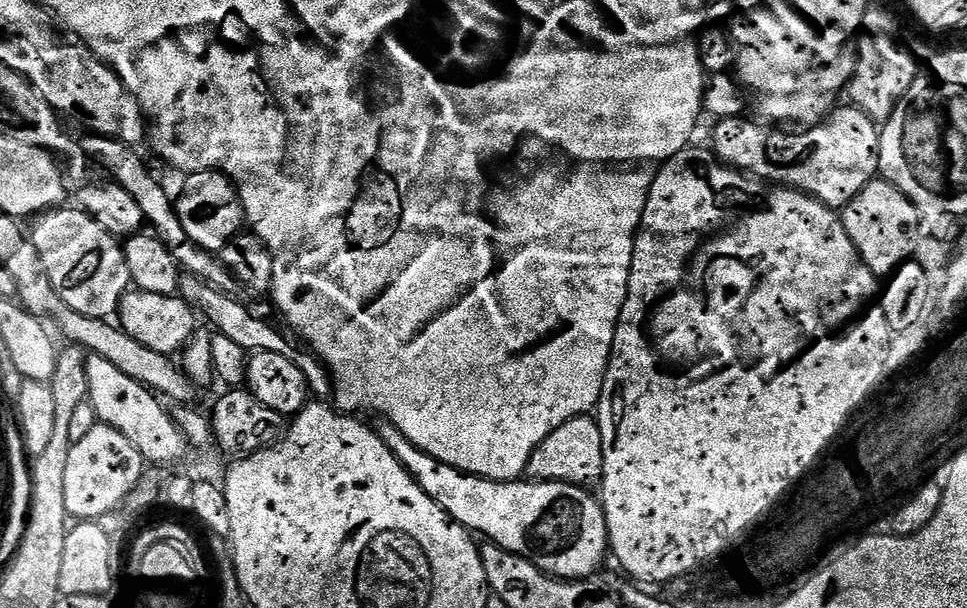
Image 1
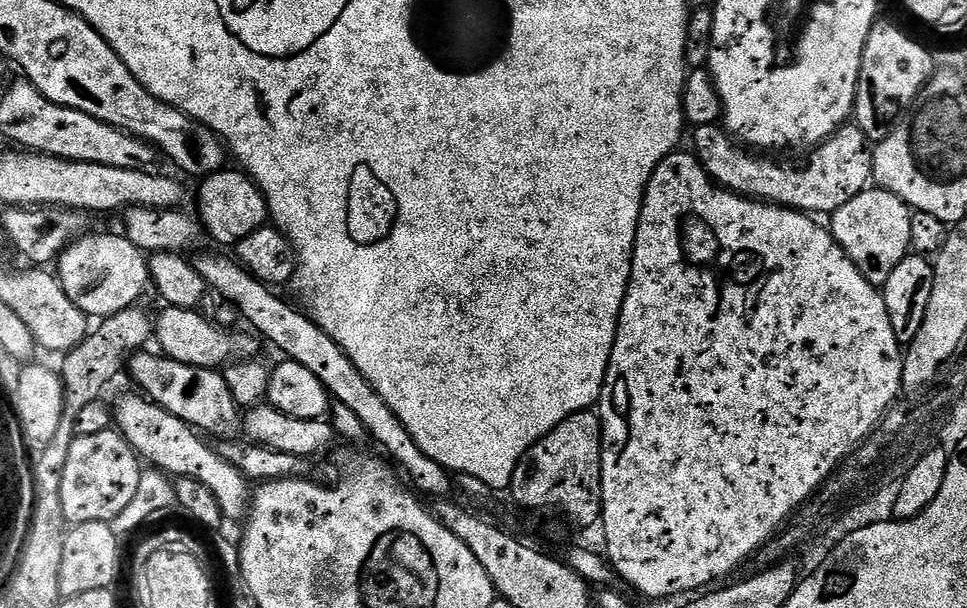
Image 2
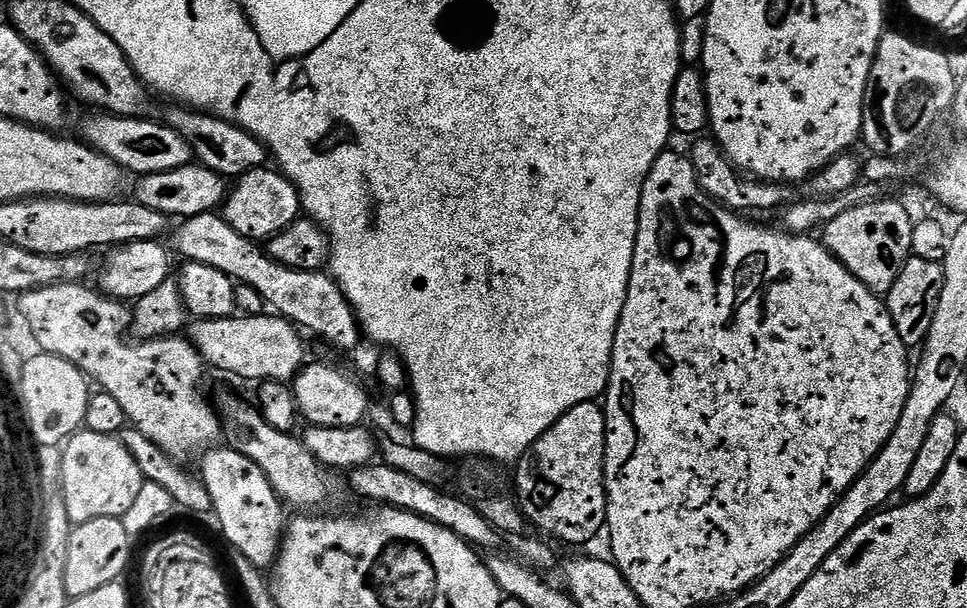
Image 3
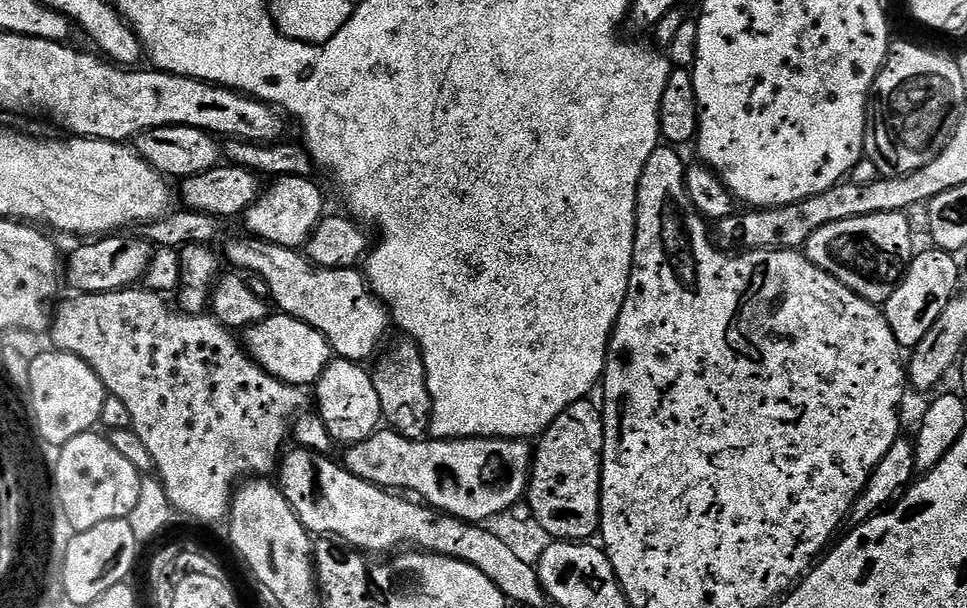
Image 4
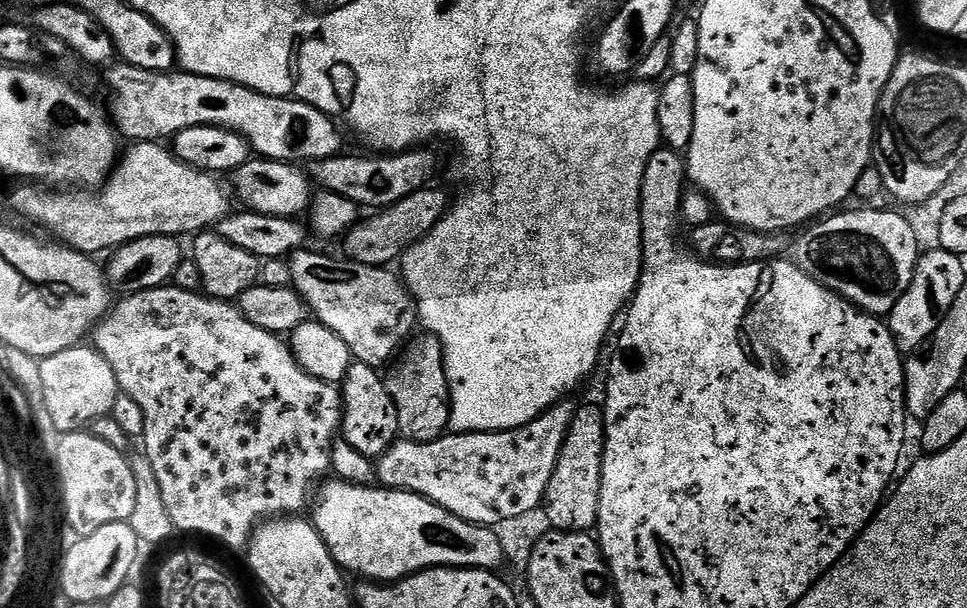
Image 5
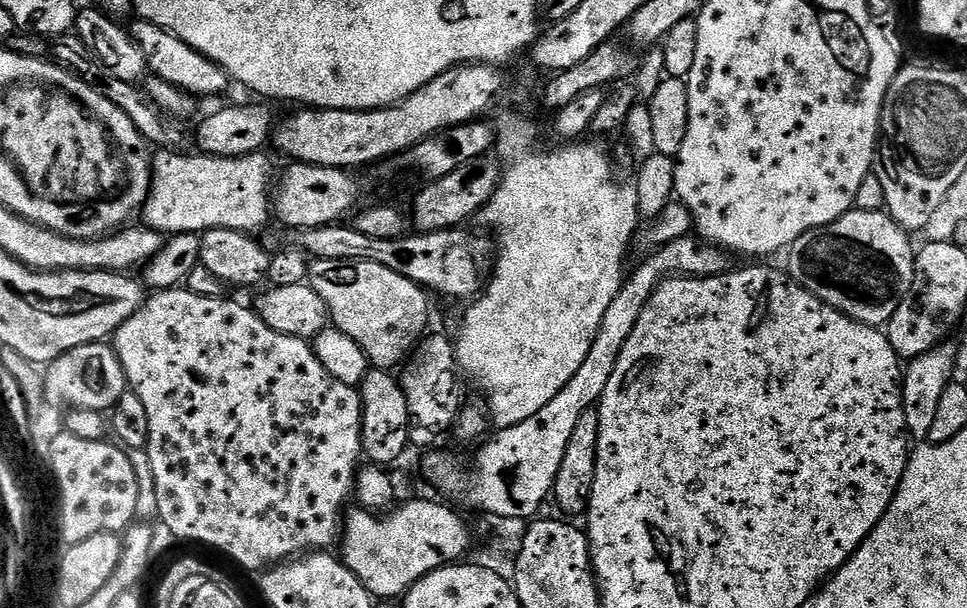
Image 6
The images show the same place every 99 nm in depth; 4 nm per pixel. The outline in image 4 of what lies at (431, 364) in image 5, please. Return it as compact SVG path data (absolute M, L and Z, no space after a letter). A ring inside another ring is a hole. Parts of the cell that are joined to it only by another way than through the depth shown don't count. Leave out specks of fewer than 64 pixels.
M400 338L379 358L371 374L374 390L378 393L381 417L389 429L400 436L421 439L428 432L432 399L426 386L425 364L419 344L414 340Z

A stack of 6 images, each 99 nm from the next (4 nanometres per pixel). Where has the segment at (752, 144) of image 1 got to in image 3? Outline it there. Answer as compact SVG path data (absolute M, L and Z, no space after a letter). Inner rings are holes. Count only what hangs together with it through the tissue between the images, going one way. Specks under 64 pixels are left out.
M696 138L691 141L692 152L690 151L690 159L694 166L694 174L698 178L698 186L703 192L708 195L712 200L715 200L717 204L721 204L722 207L730 209L730 211L737 214L752 214L748 212L772 212L783 209L789 204L795 204L798 196L802 200L825 200L831 196L837 196L838 194L846 194L846 190L850 190L854 185L861 183L862 180L862 160L858 157L852 156L856 154L845 154L839 156L836 160L830 161L821 172L817 172L816 175L808 177L799 185L800 193L796 193L795 187L787 184L773 184L771 182L757 182L752 178L745 178L738 171L735 164L724 155L724 151L712 138Z

